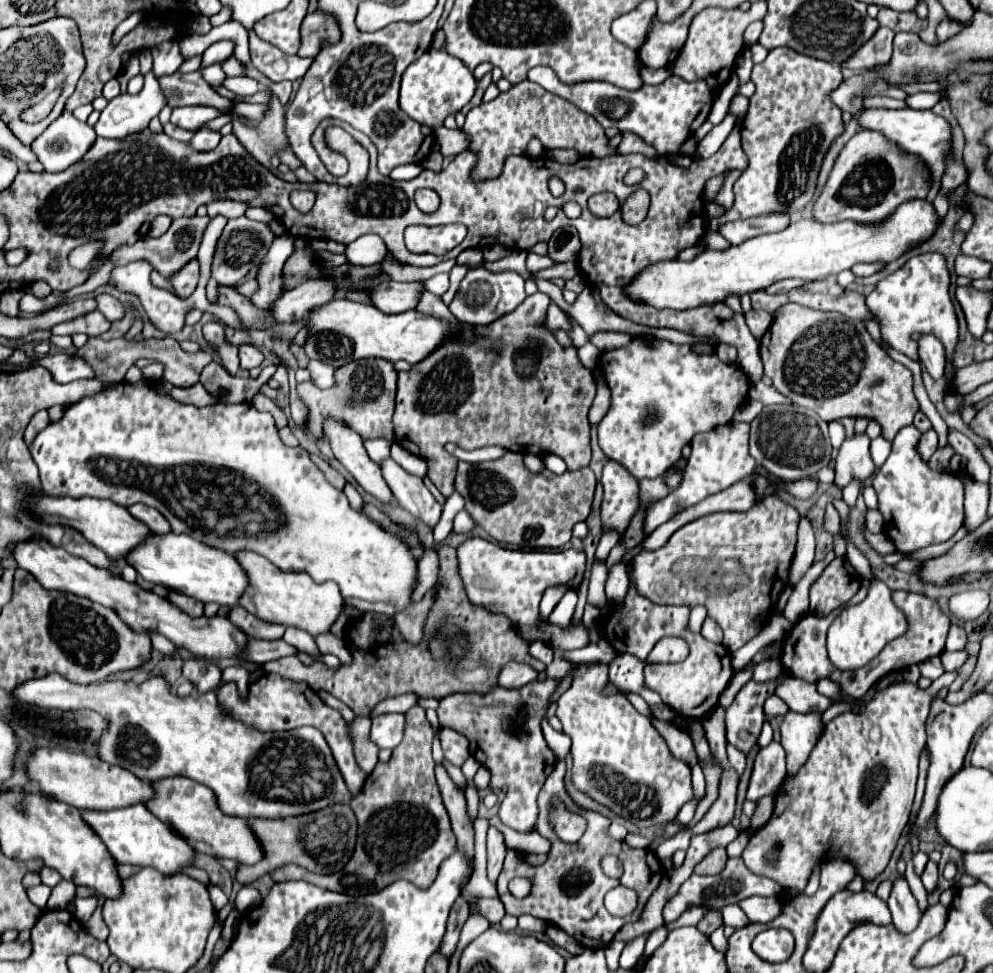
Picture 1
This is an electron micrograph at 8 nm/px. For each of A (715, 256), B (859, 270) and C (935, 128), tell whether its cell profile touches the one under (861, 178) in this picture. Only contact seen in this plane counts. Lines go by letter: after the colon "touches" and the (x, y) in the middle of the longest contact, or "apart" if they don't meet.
A: touches (856, 221)
B: apart
C: touches (906, 152)

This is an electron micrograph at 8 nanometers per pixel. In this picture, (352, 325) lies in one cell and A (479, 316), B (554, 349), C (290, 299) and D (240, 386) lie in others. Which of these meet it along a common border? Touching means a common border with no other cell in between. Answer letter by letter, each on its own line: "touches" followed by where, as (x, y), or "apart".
A: touches (469, 322)
B: touches (444, 345)
C: touches (320, 305)
D: apart

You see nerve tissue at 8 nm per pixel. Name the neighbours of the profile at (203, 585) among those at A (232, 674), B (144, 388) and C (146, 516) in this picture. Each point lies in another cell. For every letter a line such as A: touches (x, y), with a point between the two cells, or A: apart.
A: apart
B: touches (202, 542)
C: touches (161, 533)

